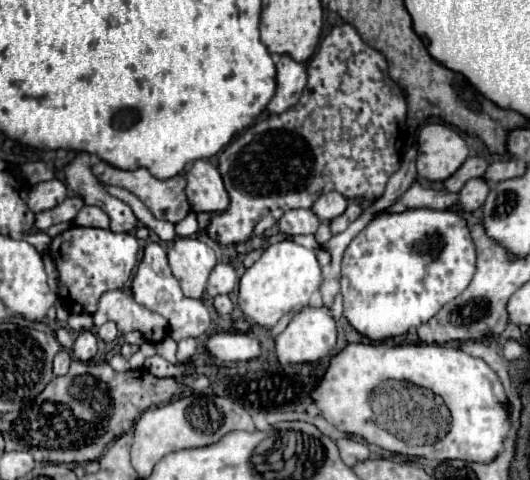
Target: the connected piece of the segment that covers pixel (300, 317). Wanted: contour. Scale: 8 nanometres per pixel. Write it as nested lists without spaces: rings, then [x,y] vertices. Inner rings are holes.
[[[304,307],[288,323],[288,327],[276,337],[276,357],[282,365],[286,363],[318,363],[336,347],[336,323],[330,309],[324,307]]]

